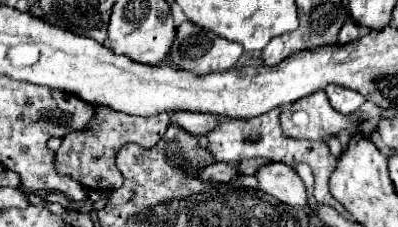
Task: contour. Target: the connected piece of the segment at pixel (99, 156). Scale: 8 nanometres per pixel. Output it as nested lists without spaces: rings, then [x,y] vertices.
[[[97,106],[97,112],[99,112],[99,124],[95,124],[91,132],[73,132],[71,136],[63,138],[63,144],[55,154],[55,170],[63,176],[71,176],[81,186],[89,186],[89,190],[111,192],[121,186],[121,172],[115,166],[115,156],[119,148],[127,142],[135,142],[139,146],[145,146],[147,150],[153,148],[163,138],[169,126],[169,114],[139,118],[103,106]]]

